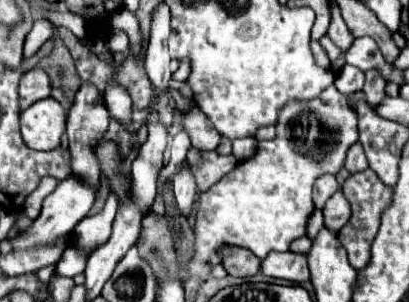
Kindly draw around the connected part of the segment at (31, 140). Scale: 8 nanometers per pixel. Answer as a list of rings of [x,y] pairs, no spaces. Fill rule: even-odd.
[[[46,97],[22,111],[20,129],[24,143],[30,149],[56,149],[60,147],[62,135],[66,131],[66,111],[56,99]]]

